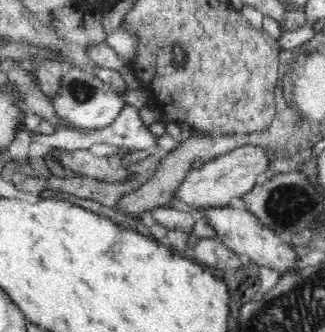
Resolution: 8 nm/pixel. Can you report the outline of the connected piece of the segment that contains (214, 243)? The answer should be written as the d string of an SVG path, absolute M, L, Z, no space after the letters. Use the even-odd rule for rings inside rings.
M218 238L198 239L196 247L193 249L193 255L198 262L204 262L205 265L220 270L235 270L241 268L245 259L234 251L229 250Z

